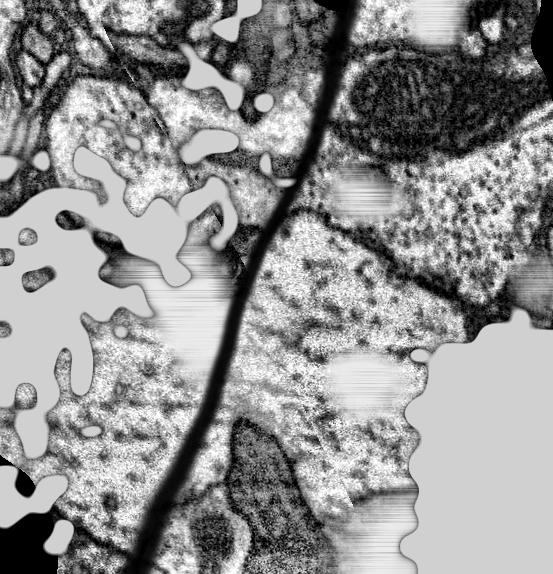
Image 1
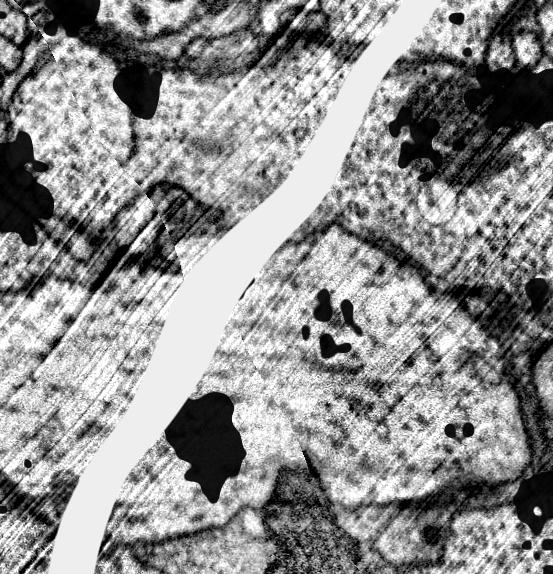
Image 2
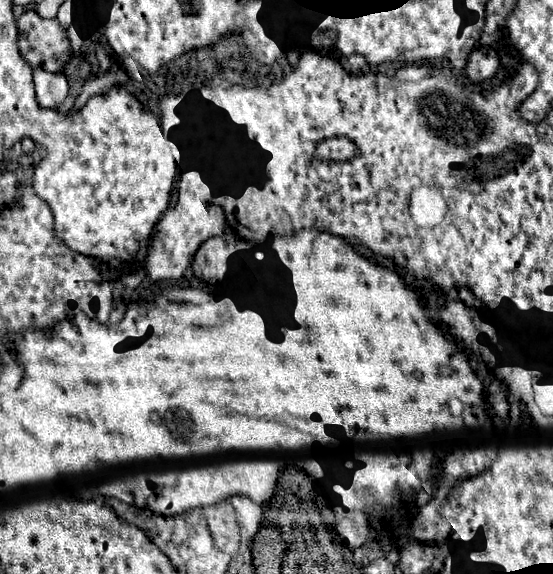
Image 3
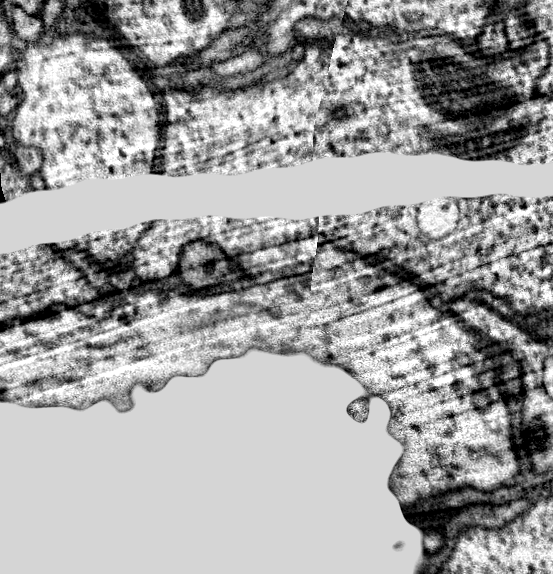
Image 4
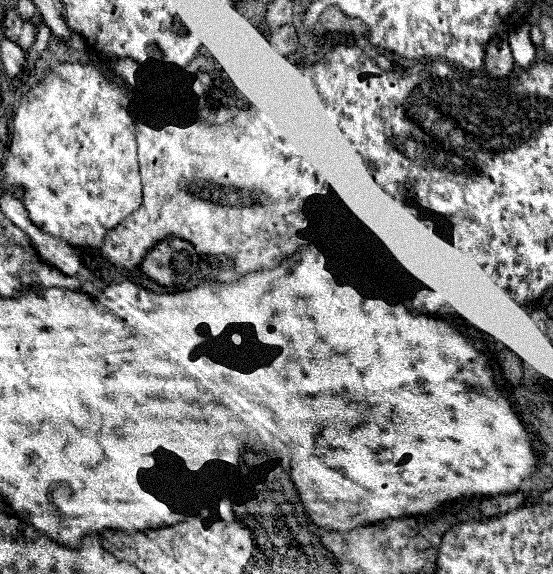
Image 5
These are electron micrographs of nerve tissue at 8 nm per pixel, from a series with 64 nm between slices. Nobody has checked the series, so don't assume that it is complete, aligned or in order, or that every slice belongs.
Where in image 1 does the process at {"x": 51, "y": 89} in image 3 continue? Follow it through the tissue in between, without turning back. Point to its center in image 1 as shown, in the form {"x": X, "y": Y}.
{"x": 30, "y": 69}

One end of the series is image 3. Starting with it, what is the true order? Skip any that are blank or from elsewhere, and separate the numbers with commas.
3, 4, 2, 5, 1

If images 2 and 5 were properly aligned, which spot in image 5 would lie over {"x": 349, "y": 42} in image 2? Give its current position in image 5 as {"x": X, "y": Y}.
{"x": 384, "y": 50}

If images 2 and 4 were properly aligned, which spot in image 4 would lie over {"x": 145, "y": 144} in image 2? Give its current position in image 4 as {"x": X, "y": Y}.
{"x": 169, "y": 162}

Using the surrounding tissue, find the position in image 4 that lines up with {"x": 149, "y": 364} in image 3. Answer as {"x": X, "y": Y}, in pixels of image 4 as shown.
{"x": 138, "y": 358}

